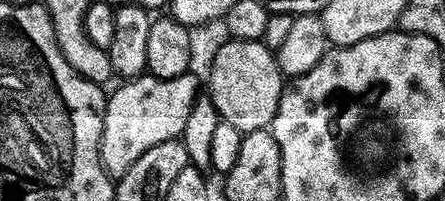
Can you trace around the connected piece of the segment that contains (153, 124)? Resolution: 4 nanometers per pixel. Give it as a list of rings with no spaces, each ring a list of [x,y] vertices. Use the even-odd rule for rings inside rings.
[[[191,72],[178,78],[158,78],[145,74],[125,80],[119,86],[121,88],[113,96],[111,93],[107,97],[100,143],[100,161],[113,178],[126,174],[126,170],[130,170],[130,166],[138,162],[138,157],[150,150],[150,146],[183,137],[186,114],[190,114],[192,101],[202,88],[201,81]]]

